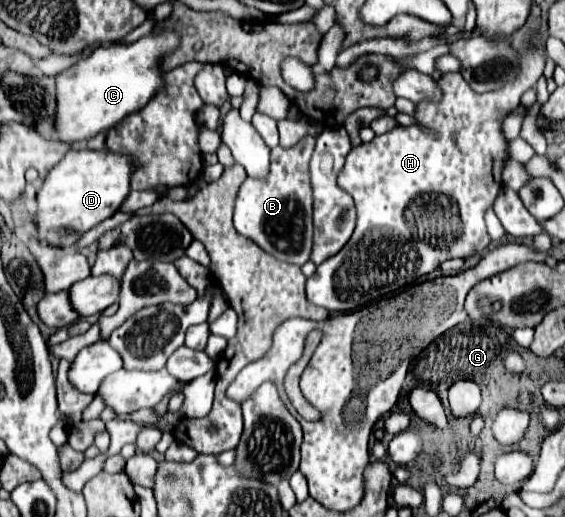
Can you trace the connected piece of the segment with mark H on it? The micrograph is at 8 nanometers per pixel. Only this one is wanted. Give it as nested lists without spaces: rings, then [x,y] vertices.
[[[532,37],[530,43],[528,43],[528,47],[526,47],[526,51],[522,51],[522,53],[518,53],[518,55],[520,55],[520,57],[518,57],[518,69],[520,69],[520,71],[518,71],[518,75],[516,75],[510,83],[506,83],[502,89],[478,95],[478,93],[474,93],[474,91],[468,87],[468,83],[462,79],[460,73],[448,73],[448,75],[444,75],[444,77],[438,79],[438,87],[440,87],[440,93],[442,93],[440,101],[420,101],[420,103],[416,105],[416,111],[414,111],[414,115],[412,115],[414,121],[416,121],[414,125],[410,125],[410,127],[398,125],[398,127],[394,127],[392,131],[388,131],[388,133],[384,133],[384,135],[380,135],[380,137],[374,137],[370,143],[362,143],[362,145],[354,147],[354,149],[348,153],[346,163],[344,163],[342,171],[338,173],[338,187],[344,189],[348,195],[352,195],[354,205],[356,205],[356,213],[358,213],[358,221],[356,221],[356,229],[354,229],[350,241],[348,241],[334,257],[330,257],[330,259],[326,259],[322,265],[318,265],[316,273],[306,281],[306,297],[308,297],[308,301],[310,301],[312,305],[324,307],[324,309],[328,309],[328,311],[354,311],[354,309],[360,309],[360,307],[364,307],[364,305],[370,305],[370,303],[382,299],[382,297],[394,295],[394,293],[400,291],[402,287],[412,285],[418,277],[428,275],[428,273],[432,273],[434,269],[438,269],[440,263],[444,263],[446,259],[468,259],[468,257],[472,257],[472,255],[476,255],[476,253],[482,253],[482,251],[490,245],[490,235],[486,233],[484,215],[486,215],[488,209],[494,209],[494,201],[498,199],[498,195],[500,195],[502,189],[504,189],[504,185],[502,185],[502,171],[504,171],[504,167],[506,167],[506,163],[508,163],[508,159],[510,159],[510,155],[508,155],[510,141],[506,139],[506,135],[504,135],[504,131],[502,131],[502,123],[504,123],[504,119],[508,117],[508,113],[512,113],[512,111],[520,105],[522,93],[524,93],[526,89],[534,87],[536,81],[538,81],[538,77],[540,77],[542,71],[544,71],[546,49],[544,49],[542,39],[540,39],[540,37]]]

